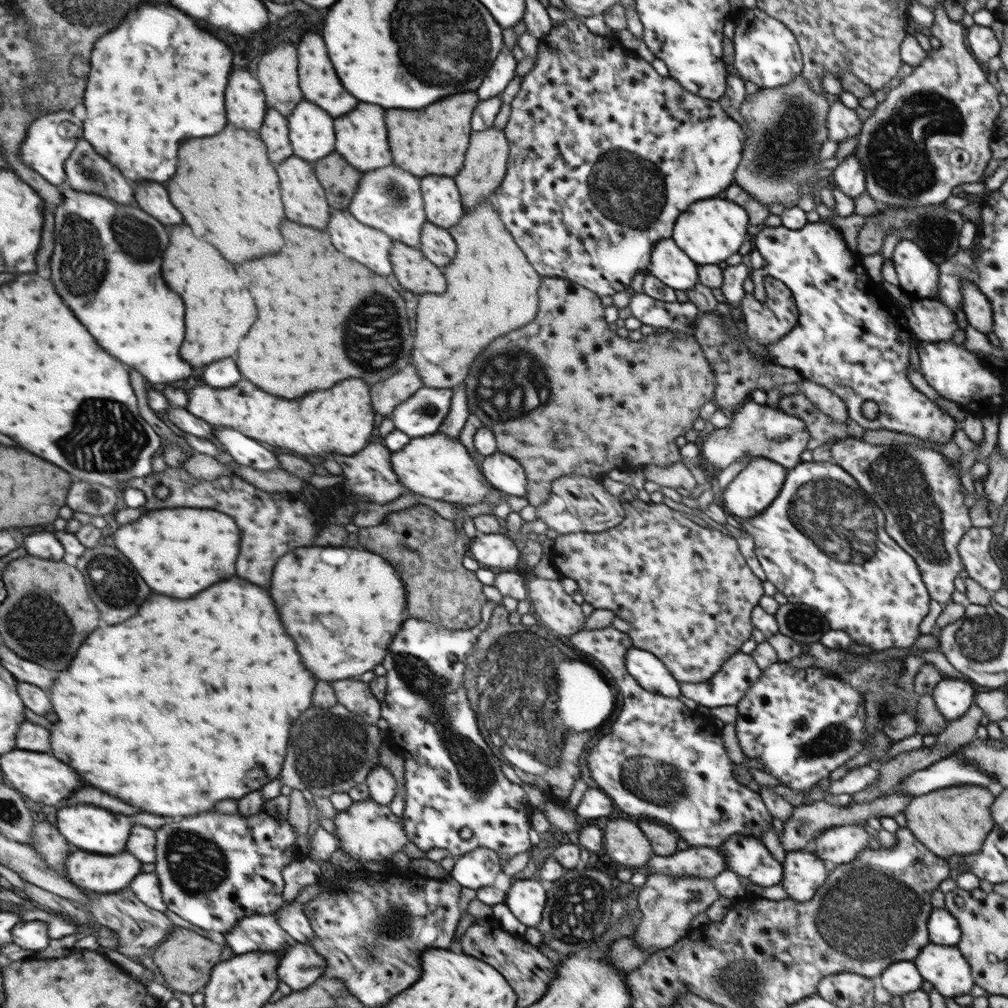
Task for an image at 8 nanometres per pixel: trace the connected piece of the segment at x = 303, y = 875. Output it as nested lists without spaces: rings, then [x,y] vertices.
[[[308,857],[289,864],[283,870],[283,877],[286,883],[284,897],[287,901],[293,901],[303,886],[318,885],[323,880],[321,866]]]

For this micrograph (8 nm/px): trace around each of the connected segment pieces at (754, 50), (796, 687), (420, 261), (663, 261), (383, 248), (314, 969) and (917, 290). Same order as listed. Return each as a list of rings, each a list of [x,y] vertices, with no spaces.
[[[757,7],[743,10],[733,21],[732,43],[734,46],[733,66],[743,80],[749,80],[758,88],[775,88],[789,84],[802,71],[802,56],[791,31],[781,22],[767,16]]]
[[[777,660],[761,671],[761,676],[734,705],[737,709],[734,733],[741,752],[747,760],[759,760],[767,774],[791,790],[807,790],[861,752],[861,740],[865,738],[862,696],[847,683],[827,676],[817,667],[807,665],[796,669],[786,661]]]
[[[395,241],[395,248],[391,248],[391,264],[395,264],[395,278],[405,290],[409,292],[433,292],[441,294],[445,290],[443,274],[439,272],[439,266],[426,259],[426,255],[419,250],[419,247],[411,247],[402,242]]]
[[[671,238],[660,240],[655,243],[655,252],[650,252],[651,268],[648,268],[649,274],[661,281],[665,286],[673,290],[687,291],[697,282],[698,266],[695,262],[691,262],[675,244]]]
[[[347,209],[335,210],[329,232],[335,240],[335,246],[349,258],[371,268],[371,272],[379,272],[379,276],[392,273],[387,250],[391,248],[393,240],[386,233],[359,224],[351,218]]]
[[[297,942],[280,959],[278,973],[281,983],[291,990],[303,990],[324,976],[326,959],[310,943]]]
[[[901,239],[891,253],[898,288],[912,299],[929,299],[938,291],[938,265],[933,264],[921,249],[908,240]]]

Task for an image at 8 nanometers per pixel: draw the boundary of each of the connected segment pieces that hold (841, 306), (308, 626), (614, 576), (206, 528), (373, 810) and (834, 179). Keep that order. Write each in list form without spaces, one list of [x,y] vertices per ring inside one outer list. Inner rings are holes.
[[[806,223],[799,229],[788,229],[780,224],[776,227],[764,227],[751,238],[753,249],[763,258],[763,266],[750,272],[753,282],[752,295],[761,301],[763,298],[762,281],[765,277],[780,280],[790,291],[796,304],[798,319],[796,325],[775,344],[767,344],[767,354],[773,364],[791,368],[802,374],[802,378],[825,387],[837,395],[845,407],[847,416],[856,422],[864,431],[891,430],[899,434],[909,434],[935,445],[949,441],[955,420],[939,410],[931,400],[917,392],[907,380],[907,358],[909,348],[915,336],[903,315],[903,308],[895,307],[889,298],[865,276],[859,260],[845,248],[841,236],[831,226],[821,223]],[[874,402],[879,408],[874,420],[866,420],[861,415],[861,404]]]
[[[311,546],[292,550],[279,560],[275,568],[275,580],[271,584],[271,596],[275,596],[275,604],[279,604],[279,612],[283,612],[283,624],[287,624],[287,632],[299,640],[299,652],[303,652],[307,668],[311,668],[319,680],[353,678],[371,670],[383,660],[389,642],[403,622],[403,594],[403,582],[389,562],[367,550],[353,548]]]
[[[636,496],[633,497],[631,502],[623,502],[623,499],[620,497],[617,497],[617,499],[624,511],[624,518],[619,524],[601,532],[561,534],[553,540],[549,559],[554,570],[559,574],[560,578],[571,578],[573,582],[576,582],[583,600],[594,609],[610,610],[617,618],[625,620],[628,623],[626,633],[631,638],[632,647],[649,652],[657,657],[679,684],[698,683],[713,678],[721,670],[722,666],[725,665],[726,660],[734,656],[735,652],[739,650],[739,646],[749,638],[749,632],[751,632],[749,614],[753,614],[754,607],[757,607],[759,596],[763,592],[761,590],[761,580],[749,572],[745,560],[741,558],[741,554],[737,550],[735,540],[729,538],[728,535],[723,536],[720,531],[701,528],[701,526],[697,526],[697,522],[693,524],[681,512],[671,510],[665,504],[653,504],[642,501],[637,499]]]
[[[166,508],[153,510],[133,524],[117,530],[115,544],[129,554],[131,564],[159,594],[191,598],[201,590],[235,576],[241,530],[237,520],[223,512],[203,508]]]
[[[369,797],[352,802],[347,810],[338,811],[333,822],[336,826],[335,836],[339,838],[339,850],[343,850],[347,856],[359,862],[361,869],[365,862],[391,860],[391,854],[403,850],[405,846],[405,826],[401,826],[401,818],[393,816],[387,805],[379,804]]]
[[[854,153],[845,157],[833,169],[830,186],[851,199],[863,194],[865,186],[864,166],[854,157]]]

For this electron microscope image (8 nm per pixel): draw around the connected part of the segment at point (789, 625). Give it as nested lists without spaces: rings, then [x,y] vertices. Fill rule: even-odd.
[[[801,603],[781,604],[773,615],[778,632],[800,644],[818,642],[819,637],[830,629],[818,610]]]

